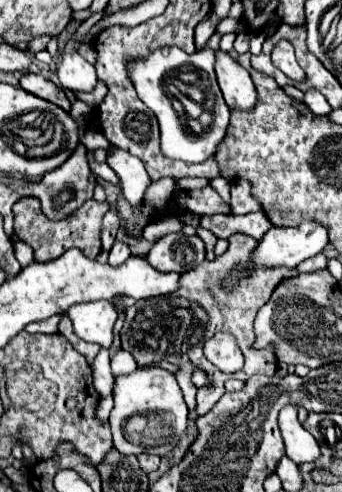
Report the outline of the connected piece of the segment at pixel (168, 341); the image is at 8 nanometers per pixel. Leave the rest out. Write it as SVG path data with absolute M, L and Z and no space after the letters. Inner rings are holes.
M234 233L230 235L230 247L224 255L216 257L214 261L204 261L200 267L194 267L192 271L184 273L184 283L180 283L180 291L164 297L152 297L136 301L132 307L124 311L124 327L120 331L122 349L130 351L136 359L138 367L154 365L160 361L168 361L178 367L188 369L202 369L210 377L208 387L200 387L196 394L196 413L189 413L189 420L196 420L196 417L204 415L212 405L215 405L224 393L224 381L226 379L250 379L252 375L274 375L276 373L276 357L268 349L254 349L254 317L256 311L270 299L276 283L280 279L286 279L286 275L298 275L304 271L318 271L326 269L326 257L324 253L318 253L306 261L302 261L294 269L258 269L252 273L240 289L236 289L232 295L224 295L220 287L214 285L220 275L224 275L224 267L232 267L232 263L248 263L248 255L254 247L254 239L246 233ZM226 331L238 339L238 347L244 351L244 369L236 373L220 373L218 367L214 367L202 353L202 343L212 339L216 333Z

